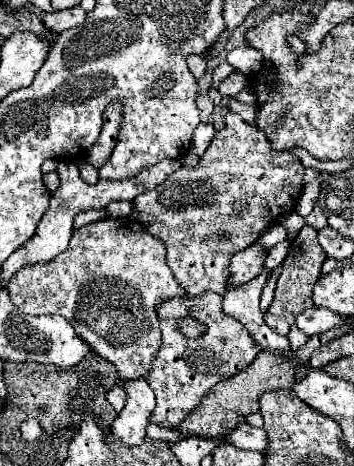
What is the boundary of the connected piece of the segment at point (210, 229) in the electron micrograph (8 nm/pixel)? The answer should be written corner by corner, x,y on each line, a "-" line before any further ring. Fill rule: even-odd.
228,112
224,116
226,128
222,128
208,152
200,158
196,168
182,166
172,172
158,188
144,192
134,200
134,208
138,210
138,220
150,234
158,236
168,250
168,266
174,272
176,282
184,288
188,298
194,298
206,290
214,290
224,294
224,282
228,276
230,258
238,252
254,244
260,234
276,226
282,216
296,210
296,200
302,192
304,166
290,152
272,150
270,142
254,124
244,122
238,114

